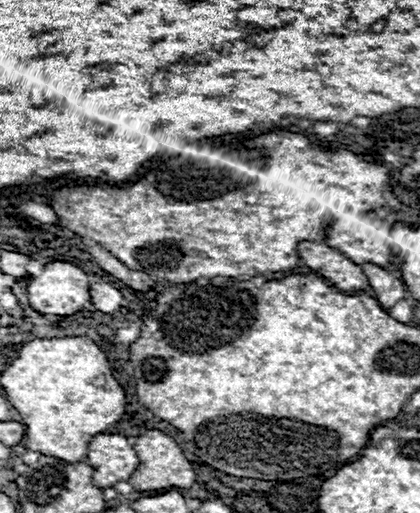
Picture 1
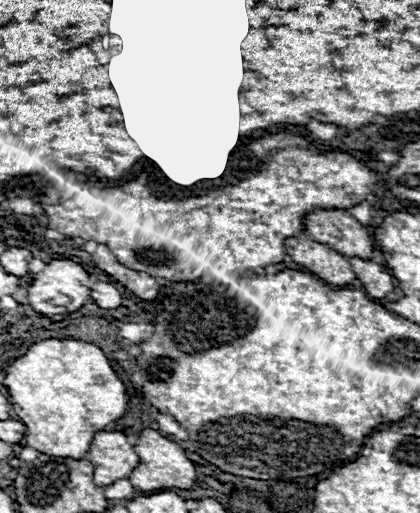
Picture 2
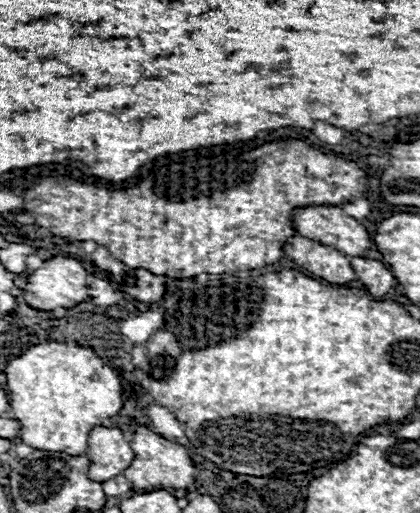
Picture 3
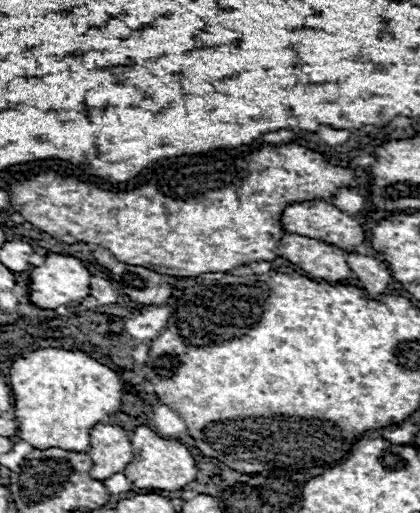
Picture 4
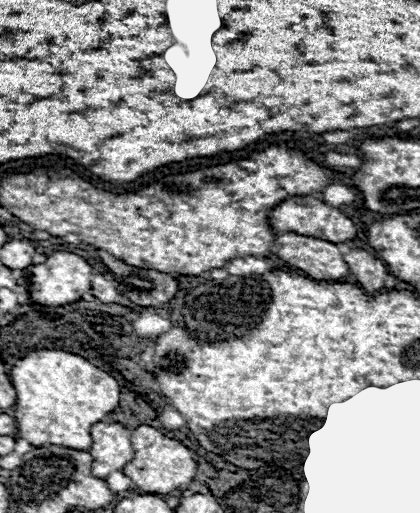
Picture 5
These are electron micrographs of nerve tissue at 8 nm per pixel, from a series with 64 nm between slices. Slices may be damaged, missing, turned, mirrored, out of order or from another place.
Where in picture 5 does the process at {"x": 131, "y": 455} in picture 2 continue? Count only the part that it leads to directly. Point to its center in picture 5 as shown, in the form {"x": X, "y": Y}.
{"x": 112, "y": 450}

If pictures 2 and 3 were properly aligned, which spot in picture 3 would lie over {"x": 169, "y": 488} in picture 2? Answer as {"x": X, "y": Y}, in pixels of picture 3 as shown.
{"x": 165, "y": 486}

